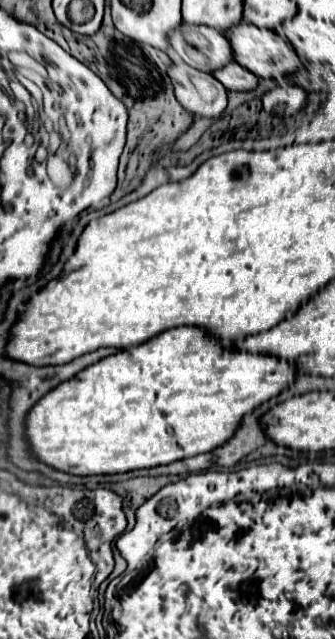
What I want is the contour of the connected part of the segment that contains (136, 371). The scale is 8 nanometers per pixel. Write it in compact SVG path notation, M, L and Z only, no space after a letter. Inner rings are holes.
M199 327L167 329L141 345L85 367L81 375L41 397L25 419L25 439L37 461L79 477L169 465L223 445L235 433L243 415L281 393L293 377L295 367L283 359L221 347Z

